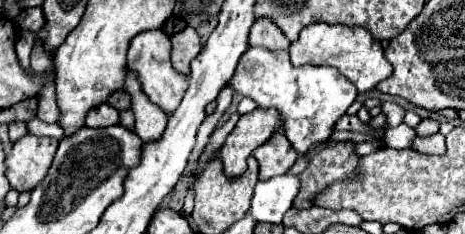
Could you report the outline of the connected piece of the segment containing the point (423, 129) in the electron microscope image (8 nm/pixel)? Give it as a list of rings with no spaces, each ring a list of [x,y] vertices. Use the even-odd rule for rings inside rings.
[[[423,119],[423,121],[415,127],[415,133],[421,135],[421,137],[425,137],[425,135],[429,135],[429,133],[435,133],[435,131],[439,131],[439,123],[433,121],[433,119]]]

